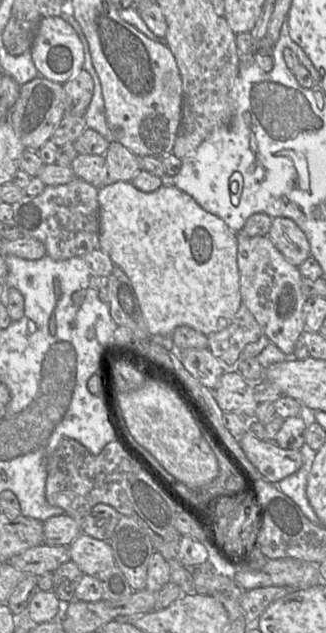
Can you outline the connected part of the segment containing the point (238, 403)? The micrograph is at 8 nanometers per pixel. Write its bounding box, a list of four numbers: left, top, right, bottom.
[214,372,258,418]

